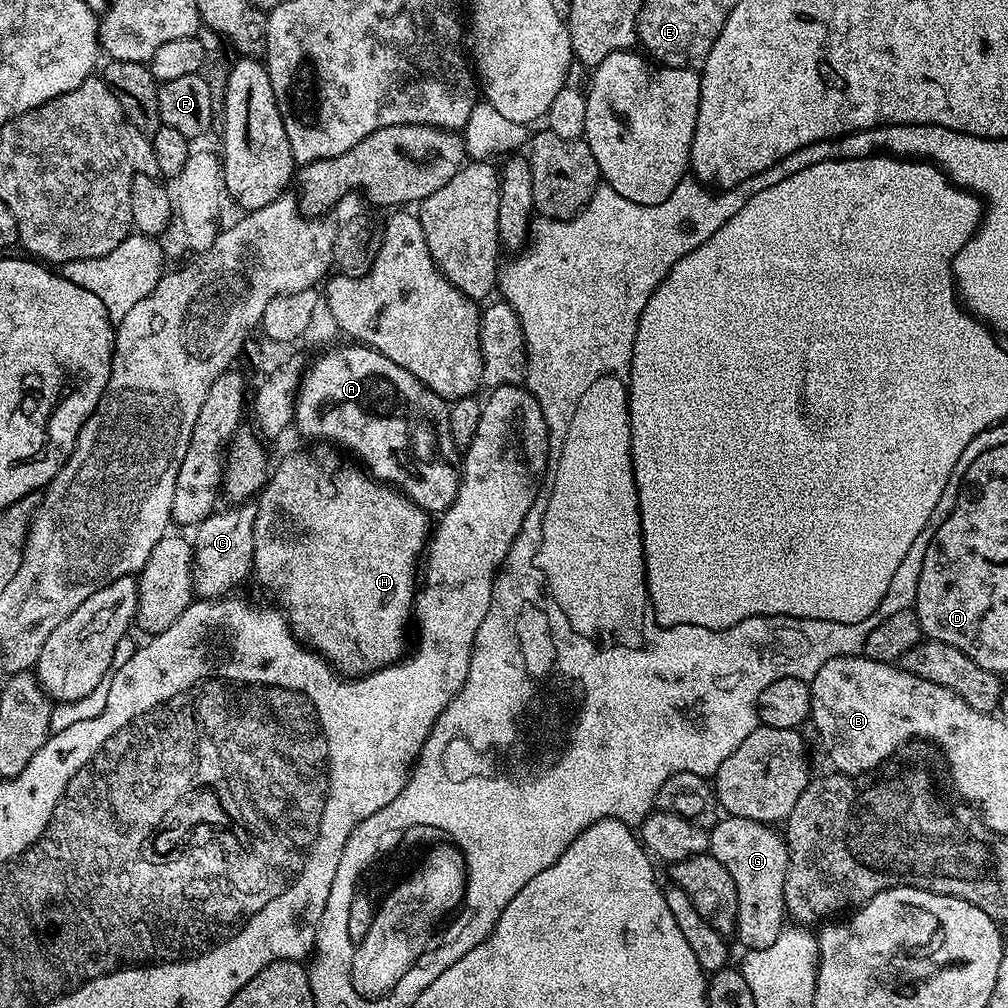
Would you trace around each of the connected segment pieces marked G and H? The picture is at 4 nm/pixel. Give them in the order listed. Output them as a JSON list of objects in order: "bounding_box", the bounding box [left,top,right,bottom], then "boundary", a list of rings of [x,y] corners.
[{"bounding_box":[708,815,788,950],"boundary":[[[725,815],[708,832],[708,852],[734,878],[738,890],[738,918],[735,939],[740,939],[741,949],[763,950],[773,945],[778,934],[786,927],[784,887],[788,869],[788,846],[775,827],[760,824],[750,818]]]},{"bounding_box":[251,452,430,677],"boundary":[[[300,452],[297,456],[288,456],[280,465],[271,469],[268,483],[260,489],[255,501],[256,517],[254,518],[254,554],[252,555],[251,575],[270,595],[281,612],[288,618],[301,644],[320,653],[337,672],[349,677],[366,676],[376,672],[387,664],[394,664],[405,655],[404,639],[410,632],[410,621],[414,616],[414,601],[418,591],[418,569],[426,552],[430,539],[430,516],[422,511],[413,500],[395,487],[382,484],[372,479],[367,471],[361,470],[355,463],[340,464],[336,456],[328,452]]]}]

